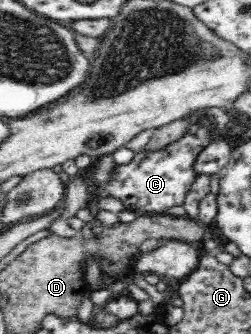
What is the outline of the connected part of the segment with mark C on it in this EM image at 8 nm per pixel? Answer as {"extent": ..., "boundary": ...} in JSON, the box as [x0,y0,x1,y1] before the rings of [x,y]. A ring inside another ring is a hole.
{"extent":[88,124,214,216],"boundary":[[[191,124],[186,134],[166,146],[160,152],[152,154],[135,154],[133,160],[126,165],[118,165],[115,175],[109,185],[99,184],[96,190],[96,198],[88,204],[88,209],[96,216],[98,210],[97,201],[107,194],[118,197],[124,206],[131,206],[130,210],[142,210],[149,214],[166,214],[168,208],[183,204],[186,193],[190,190],[192,182],[197,175],[193,169],[193,162],[196,155],[214,141],[213,132],[202,125]]]}

